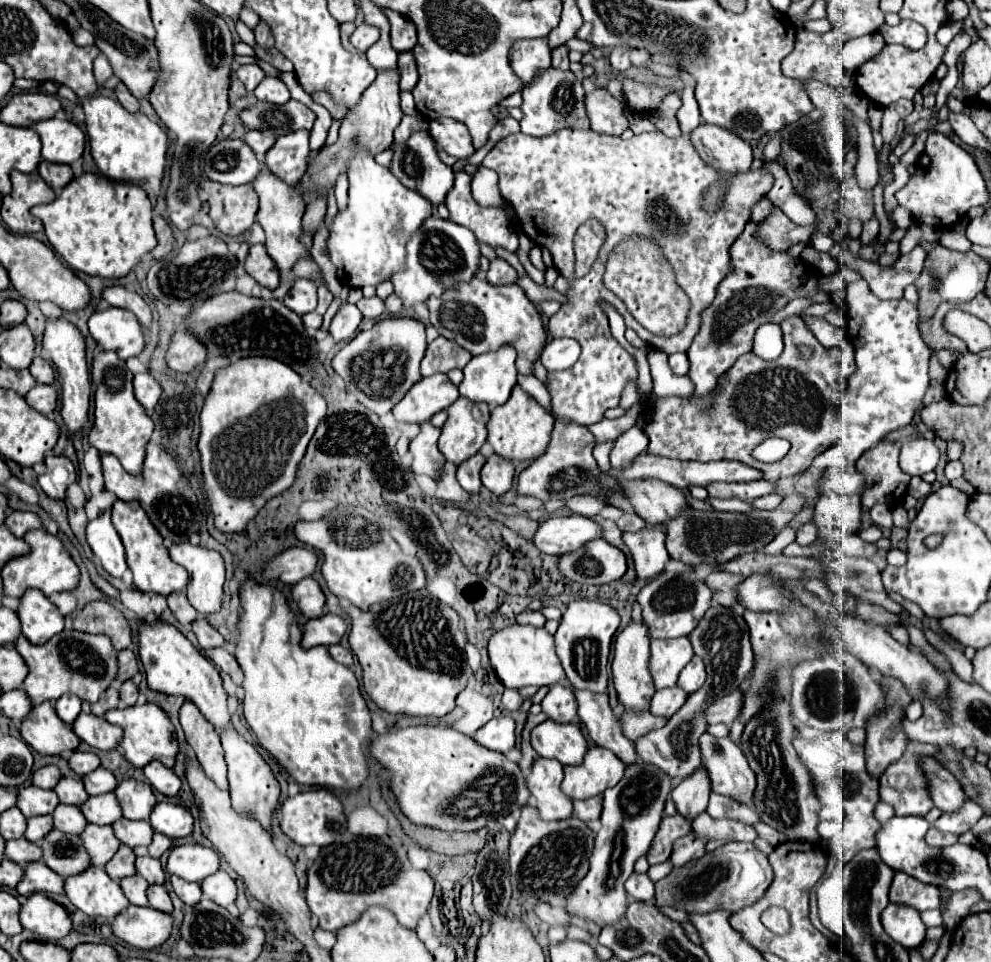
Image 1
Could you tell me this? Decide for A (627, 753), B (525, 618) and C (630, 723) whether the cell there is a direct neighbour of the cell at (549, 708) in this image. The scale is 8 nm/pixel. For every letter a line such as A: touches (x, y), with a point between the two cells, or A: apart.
A: touches (577, 704)
B: apart
C: apart

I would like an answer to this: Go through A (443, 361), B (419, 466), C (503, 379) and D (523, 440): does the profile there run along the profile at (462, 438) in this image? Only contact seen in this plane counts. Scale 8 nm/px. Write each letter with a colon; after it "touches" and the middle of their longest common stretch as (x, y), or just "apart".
A: apart
B: touches (438, 447)
C: touches (476, 402)
D: touches (486, 425)

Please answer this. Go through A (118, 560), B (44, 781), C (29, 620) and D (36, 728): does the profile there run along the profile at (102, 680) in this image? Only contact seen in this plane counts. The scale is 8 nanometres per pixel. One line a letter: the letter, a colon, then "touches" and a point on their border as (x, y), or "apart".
A: apart
B: apart
C: touches (43, 642)
D: touches (42, 702)

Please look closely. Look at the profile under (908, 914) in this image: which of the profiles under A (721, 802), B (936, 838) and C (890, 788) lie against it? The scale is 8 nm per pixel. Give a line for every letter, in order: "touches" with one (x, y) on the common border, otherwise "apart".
A: apart
B: apart
C: apart

